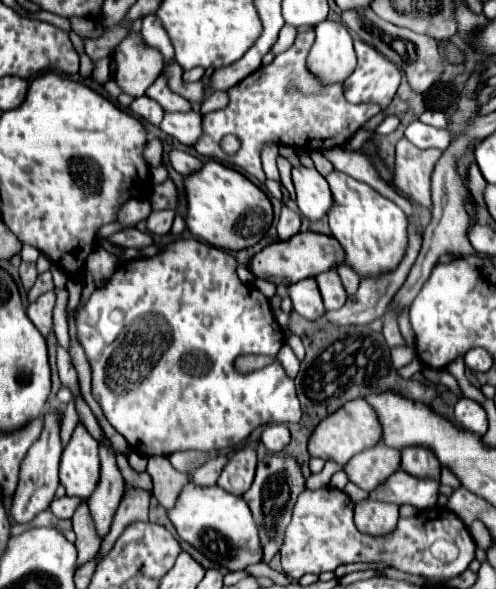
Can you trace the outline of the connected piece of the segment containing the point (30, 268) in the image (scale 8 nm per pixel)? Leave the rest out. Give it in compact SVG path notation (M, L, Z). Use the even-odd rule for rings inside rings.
M22 261L22 265L20 265L20 279L22 279L22 283L24 283L24 289L26 289L26 291L28 291L28 289L34 285L36 277L38 277L38 271L36 271L36 263L28 263L28 261Z

